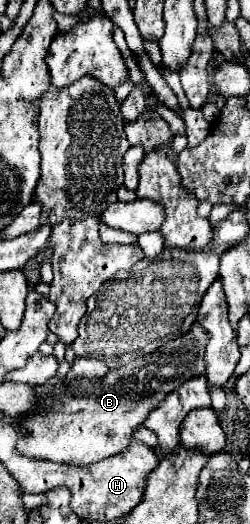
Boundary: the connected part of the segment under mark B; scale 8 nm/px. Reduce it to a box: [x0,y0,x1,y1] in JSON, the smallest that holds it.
[17,322,207,464]

